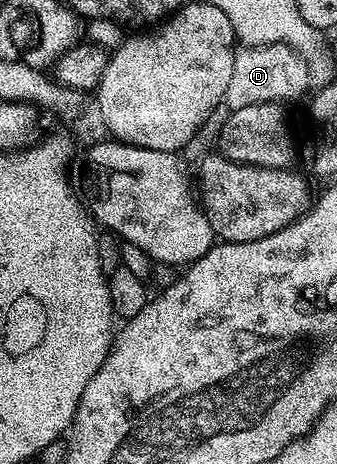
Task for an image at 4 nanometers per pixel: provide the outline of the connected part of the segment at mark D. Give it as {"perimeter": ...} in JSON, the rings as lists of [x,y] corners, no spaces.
{"perimeter":[[[266,44],[265,46],[243,46],[233,58],[233,74],[223,95],[223,104],[234,110],[241,106],[274,104],[295,100],[309,85],[307,64],[289,46]]]}

